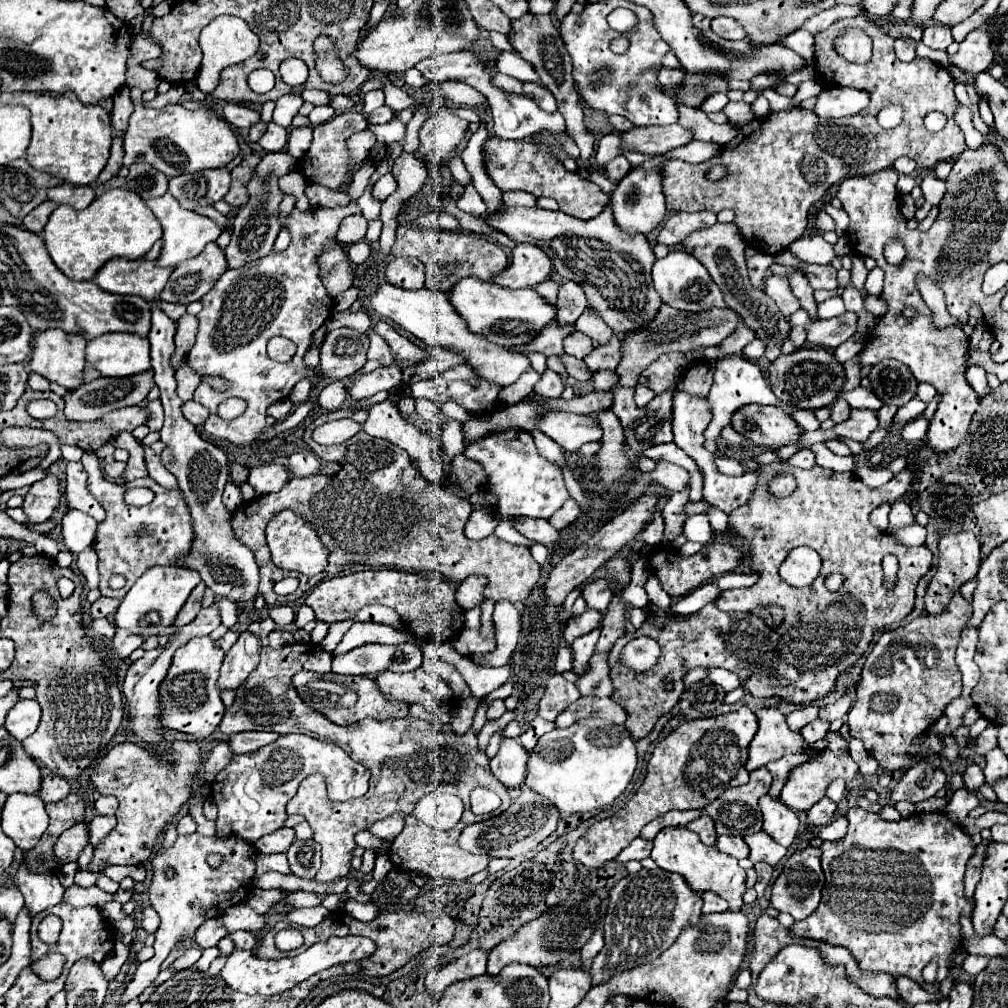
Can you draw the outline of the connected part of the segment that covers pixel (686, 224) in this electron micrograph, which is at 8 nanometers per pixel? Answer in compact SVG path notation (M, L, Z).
M699 211L699 213L673 213L667 221L667 225L661 229L657 241L663 245L681 245L681 241L687 237L687 233L707 229L717 223L717 217L713 211Z

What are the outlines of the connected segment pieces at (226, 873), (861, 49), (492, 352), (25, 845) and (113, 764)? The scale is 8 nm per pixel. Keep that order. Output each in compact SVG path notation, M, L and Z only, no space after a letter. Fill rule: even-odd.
M197 832L189 835L179 835L174 845L169 849L157 849L157 853L151 859L153 865L153 881L149 885L149 899L153 909L161 917L161 927L155 933L155 957L137 965L133 981L127 985L121 1005L131 1001L133 997L141 995L153 979L159 975L161 963L167 959L171 949L179 945L181 941L187 941L195 935L195 931L201 927L203 921L211 917L223 915L223 909L233 907L241 901L245 901L245 895L249 895L249 889L253 887L253 875L255 875L255 859L257 851L253 845L243 841L241 837L217 838L215 836L203 836ZM210 854L219 854L223 857L223 865L219 869L211 869L205 861ZM173 867L175 877L167 877L167 869Z
M847 29L843 37L835 39L835 49L847 61L863 64L871 57L871 39L861 29Z
M383 283L369 297L369 305L379 315L391 319L405 331L409 331L415 337L419 337L421 341L425 341L429 347L441 347L447 351L461 353L465 357L467 365L477 369L477 373L481 373L481 377L493 381L493 385L501 385L501 387L513 385L519 379L519 375L523 374L523 371L527 371L527 367L531 365L527 357L523 357L519 353L511 353L509 349L503 349L499 345L493 345L493 343L489 343L487 337L471 333L467 327L467 321L461 319L459 313L455 313L455 307L449 303L447 295L429 291L425 287L417 289L417 291L405 291L405 289L393 287L391 283Z
M9 795L3 807L1 829L7 837L15 841L23 853L33 849L47 829L49 817L45 813L45 803L39 795Z
M173 741L173 749L167 749L163 753L153 753L153 751L147 751L145 747L147 745L143 745L143 743L115 745L95 765L95 769L93 769L91 777L89 777L89 781L95 785L95 789L101 795L113 795L119 801L117 825L99 845L95 845L93 859L89 863L89 871L101 873L109 865L143 865L145 861L149 861L149 857L151 857L151 853L155 849L159 833L179 813L181 805L185 801L189 801L189 797L191 797L191 783L193 783L193 777L195 777L195 773L199 769L199 763L201 763L199 743L195 743L195 741Z

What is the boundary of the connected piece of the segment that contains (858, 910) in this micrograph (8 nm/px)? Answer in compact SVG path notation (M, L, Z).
M853 807L847 811L847 835L837 843L823 843L823 899L815 913L805 921L797 921L791 929L795 937L809 937L839 945L853 953L861 971L889 973L891 977L911 977L923 985L923 967L937 957L937 985L949 975L947 961L961 945L959 917L971 915L973 905L963 895L963 875L967 859L975 853L971 837L953 823L945 813L915 813L907 819L885 821L877 813Z

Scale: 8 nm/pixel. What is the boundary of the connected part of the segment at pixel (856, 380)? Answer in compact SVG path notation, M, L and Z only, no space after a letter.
M853 357L851 361L845 363L845 373L847 373L847 387L843 391L851 391L855 387L859 387L861 383L861 365L857 365L857 357Z

